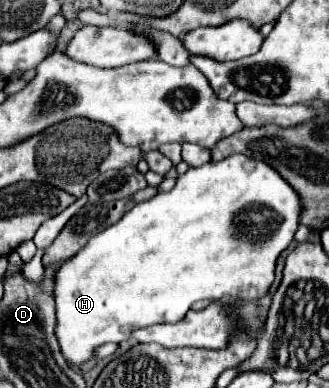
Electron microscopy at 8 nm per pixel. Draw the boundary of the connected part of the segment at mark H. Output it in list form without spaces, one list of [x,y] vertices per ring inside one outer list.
[[[233,154],[221,162],[207,162],[203,166],[189,168],[185,174],[181,174],[177,178],[175,186],[169,192],[157,194],[147,202],[135,204],[117,224],[113,224],[107,230],[93,236],[71,260],[63,262],[57,268],[57,272],[53,276],[53,282],[55,282],[53,298],[55,298],[55,306],[57,306],[57,338],[59,338],[63,356],[67,358],[69,364],[83,364],[93,356],[93,350],[97,346],[107,344],[107,342],[119,344],[119,342],[127,340],[131,336],[131,332],[137,328],[153,326],[157,322],[179,322],[187,314],[191,304],[195,304],[199,300],[219,300],[223,296],[245,298],[245,300],[261,298],[273,282],[273,270],[275,270],[277,256],[293,240],[293,234],[299,226],[299,212],[301,212],[301,202],[299,202],[299,196],[295,194],[295,190],[269,164],[265,164],[261,160],[247,158],[245,154]]]

